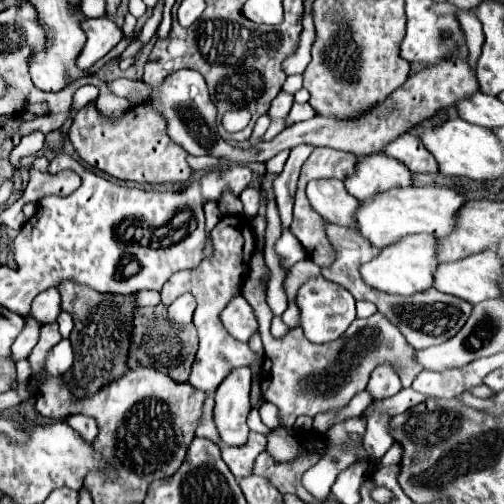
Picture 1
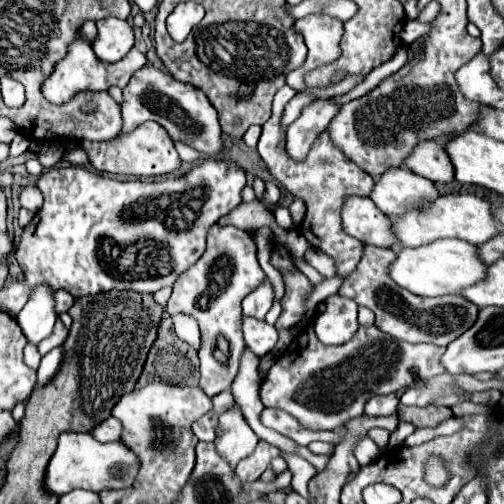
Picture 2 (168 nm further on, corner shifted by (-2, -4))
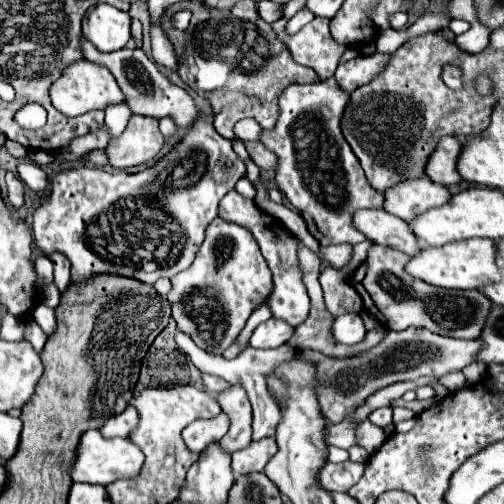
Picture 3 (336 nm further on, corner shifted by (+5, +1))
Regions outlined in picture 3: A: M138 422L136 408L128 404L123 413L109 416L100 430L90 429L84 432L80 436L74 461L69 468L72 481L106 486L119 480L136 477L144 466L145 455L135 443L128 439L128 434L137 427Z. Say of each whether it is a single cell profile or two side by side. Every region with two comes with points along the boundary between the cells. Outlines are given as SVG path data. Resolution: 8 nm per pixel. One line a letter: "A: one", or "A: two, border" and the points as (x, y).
A: two, border (99, 430), (105, 437), (122, 436), (127, 438)

